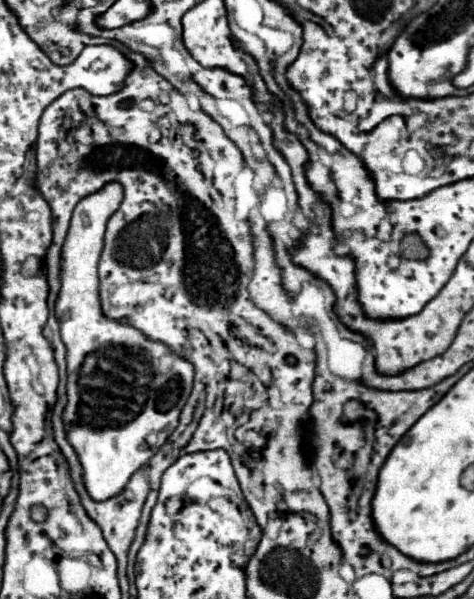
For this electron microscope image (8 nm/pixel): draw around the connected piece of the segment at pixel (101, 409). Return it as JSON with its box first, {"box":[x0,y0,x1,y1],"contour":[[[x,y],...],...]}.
{"box":[56,183,194,501],"contour":[[[118,183],[106,185],[106,189],[84,197],[72,215],[70,229],[66,233],[66,241],[62,245],[62,261],[60,261],[60,293],[56,299],[56,319],[60,323],[60,337],[66,345],[66,363],[68,363],[68,405],[62,413],[66,439],[74,447],[80,465],[82,477],[88,495],[94,501],[106,501],[122,493],[128,479],[144,465],[148,459],[166,443],[170,433],[178,425],[178,415],[192,391],[194,367],[170,353],[166,345],[160,341],[146,341],[138,329],[130,329],[130,325],[118,325],[118,321],[110,321],[102,317],[100,297],[98,297],[98,259],[104,245],[106,221],[118,209],[122,201],[122,187]]]}

